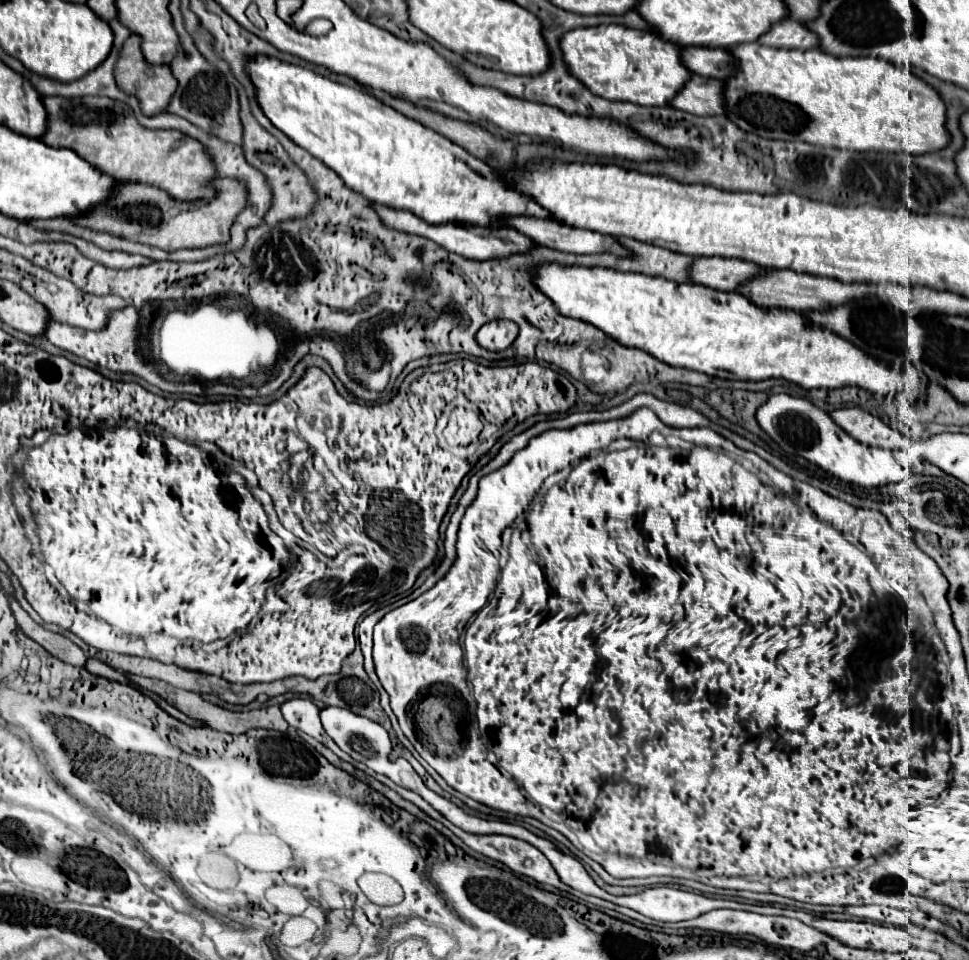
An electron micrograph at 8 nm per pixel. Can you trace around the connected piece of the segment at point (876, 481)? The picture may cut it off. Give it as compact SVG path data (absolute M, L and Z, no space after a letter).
M787 393L771 395L767 399L767 403L763 403L757 409L755 419L757 419L759 427L783 451L799 455L799 457L811 461L813 465L821 467L823 471L827 471L827 473L831 473L843 481L849 481L849 483L855 483L861 487L881 487L887 483L905 481L905 477L911 475L911 471L897 461L895 451L865 447L865 445L857 443L855 439L851 439L847 433L843 433L843 429L839 429L831 421L829 413L815 407L807 399L791 397Z

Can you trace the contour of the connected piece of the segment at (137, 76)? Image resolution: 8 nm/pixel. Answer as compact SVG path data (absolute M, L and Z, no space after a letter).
M131 35L125 41L125 47L123 47L117 67L115 67L115 79L119 81L119 85L123 85L123 89L127 89L127 93L135 93L135 97L139 97L145 115L165 113L165 109L171 103L171 97L177 89L177 79L173 77L169 65L151 65L145 61L139 35Z

